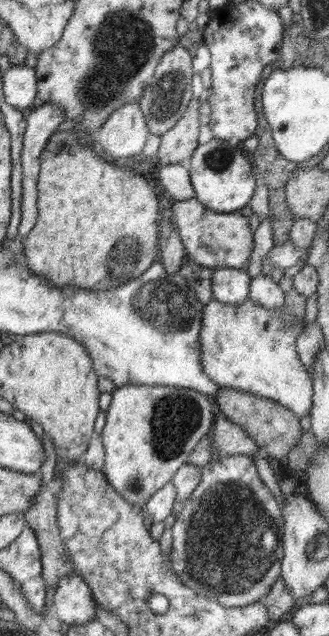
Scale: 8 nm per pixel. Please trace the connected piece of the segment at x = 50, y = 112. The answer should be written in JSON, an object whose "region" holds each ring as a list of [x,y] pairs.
{"region":[[[38,102],[30,111],[26,112],[26,127],[23,135],[23,146],[21,149],[21,166],[23,169],[22,195],[21,195],[21,217],[17,235],[26,237],[29,231],[35,227],[38,219],[38,190],[37,183],[40,175],[40,154],[46,147],[47,139],[56,132],[58,125],[65,121],[63,111],[53,103]]]}

